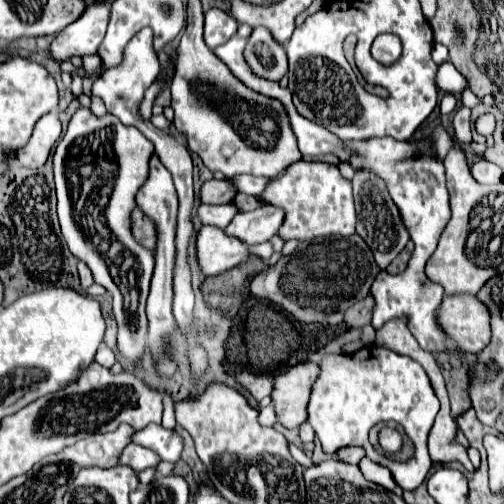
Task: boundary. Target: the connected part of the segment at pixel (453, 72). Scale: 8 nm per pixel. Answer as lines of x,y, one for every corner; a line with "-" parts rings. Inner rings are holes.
442,63
440,69
438,69
438,75
436,75
436,85
440,85
438,89
440,91
446,91
446,93
452,93
452,95
462,95
464,89
470,87
468,79
450,63

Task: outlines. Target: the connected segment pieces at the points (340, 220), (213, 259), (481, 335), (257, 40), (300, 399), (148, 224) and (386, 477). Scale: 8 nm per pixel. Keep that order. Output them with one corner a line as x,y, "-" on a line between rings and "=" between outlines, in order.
318,161
292,163
284,173
280,173
274,183
268,183
266,191
260,195
270,205
276,205
286,211
286,219
278,231
286,241
298,239
314,239
314,237
330,237
330,235
354,235
356,211
352,199
352,183
346,181
338,167
=
204,225
198,233
198,261
204,275
220,275
248,259
248,247
236,237
228,237
224,229
=
470,293
446,295
438,311
438,323
456,347
468,353
480,353
492,337
488,307
=
256,27
248,39
244,57
250,69
270,81
280,81
288,73
288,55
272,33
264,27
=
306,361
276,377
272,401
278,421
286,429
296,429
308,419
308,397
312,393
312,381
316,381
316,375
320,375
318,363
=
134,209
132,213
132,231
134,237
140,245
144,245
146,249
156,249
156,241
158,241
158,231
156,231
156,223
144,215
140,209
=
364,457
358,465
360,465
362,475
364,475
368,481
374,481
374,483
386,487
388,491
394,491
396,495
402,495
402,487
394,481
394,477
392,477
392,473
390,473
388,467
384,467
384,465
380,465
380,463
374,463
374,461
368,459
368,457

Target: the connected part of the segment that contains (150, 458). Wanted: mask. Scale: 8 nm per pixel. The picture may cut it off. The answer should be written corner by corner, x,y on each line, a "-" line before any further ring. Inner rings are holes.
130,443
120,455
120,463
132,467
138,473
144,469
156,469
156,465
160,463
160,457
156,457
156,453
152,453
152,449

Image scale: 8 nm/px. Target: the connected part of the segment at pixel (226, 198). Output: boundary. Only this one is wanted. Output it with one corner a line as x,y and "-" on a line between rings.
222,179
222,181
206,181
202,185
202,201
204,203
214,203
214,205
222,205
222,203
230,203
234,197
236,197
236,187
228,181
228,179

